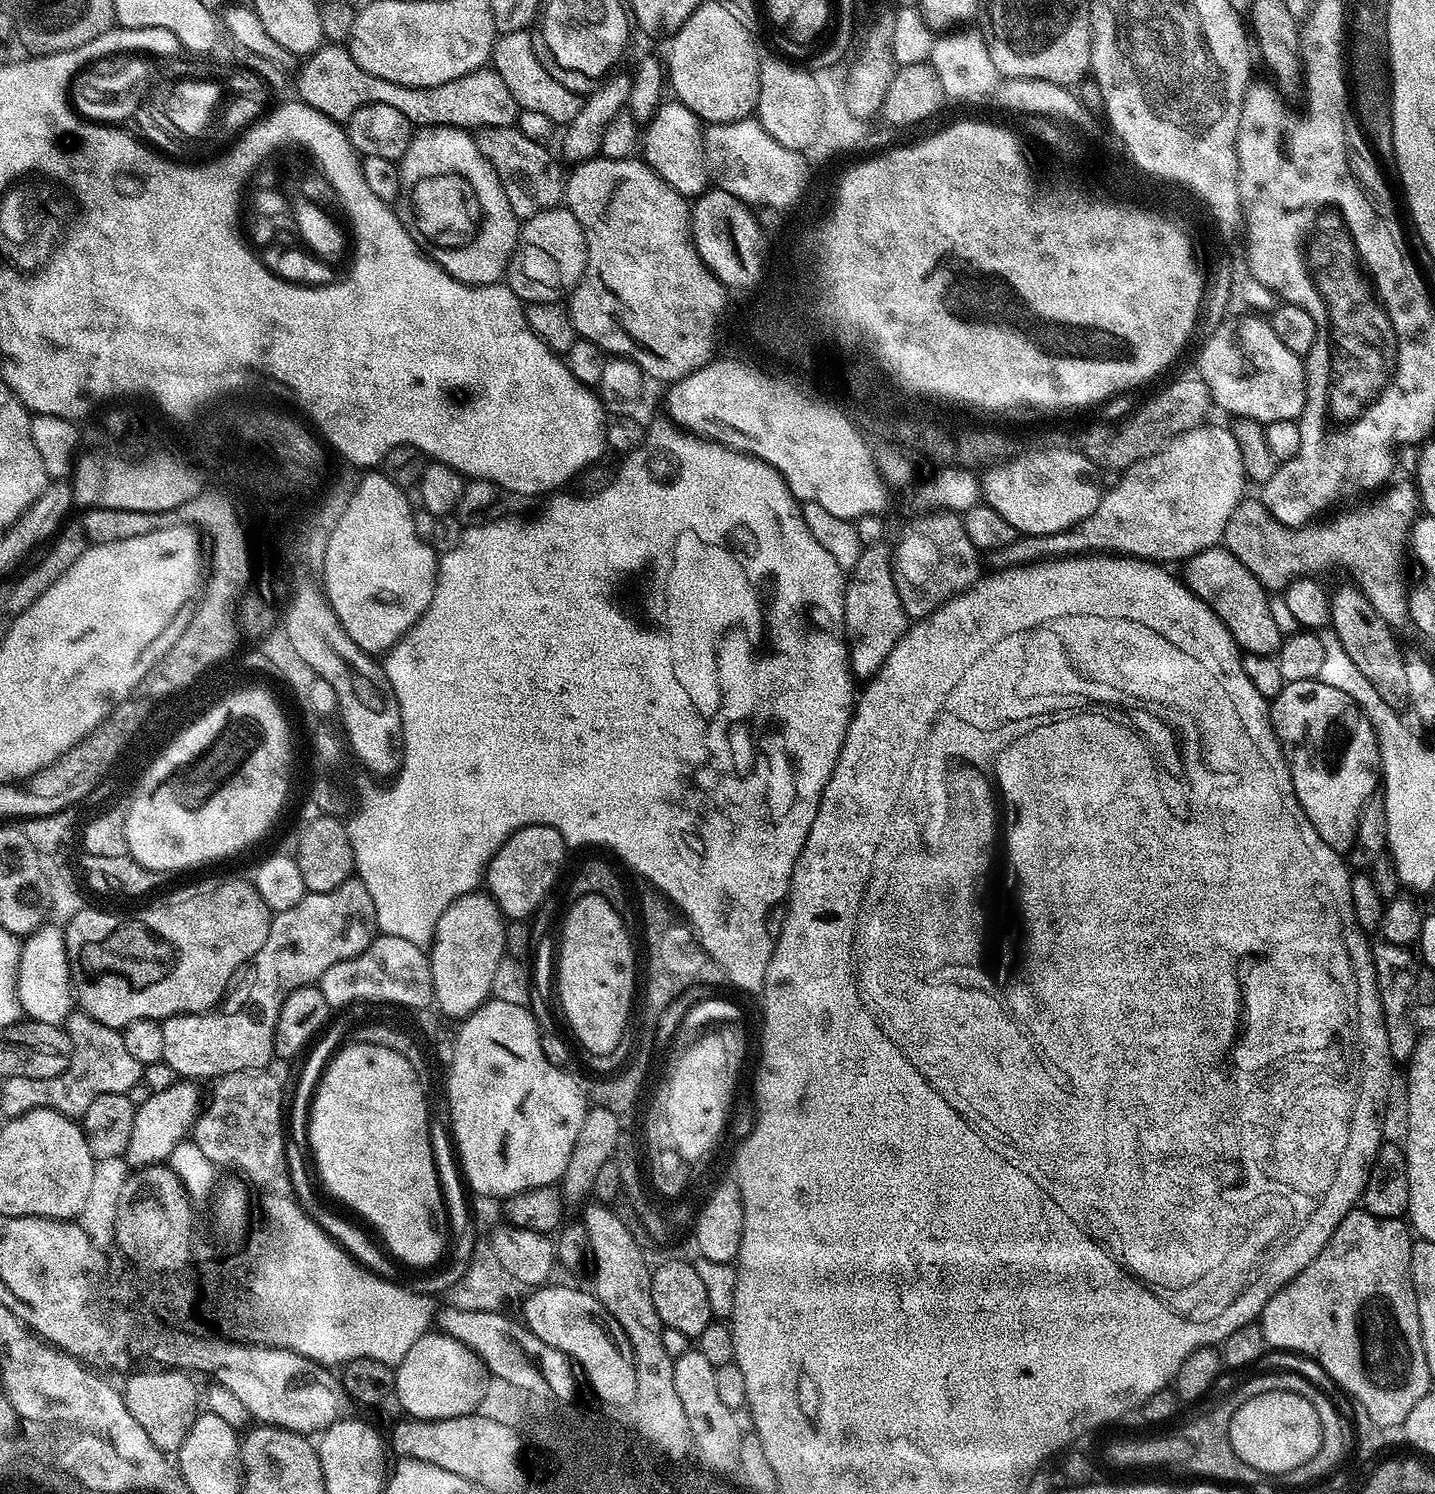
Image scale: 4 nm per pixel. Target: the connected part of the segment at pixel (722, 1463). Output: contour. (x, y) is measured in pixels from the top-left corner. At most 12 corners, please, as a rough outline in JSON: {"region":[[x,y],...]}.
{"region":[[699,1350],[674,1359],[690,1437],[717,1473],[740,1467],[746,1432]]}

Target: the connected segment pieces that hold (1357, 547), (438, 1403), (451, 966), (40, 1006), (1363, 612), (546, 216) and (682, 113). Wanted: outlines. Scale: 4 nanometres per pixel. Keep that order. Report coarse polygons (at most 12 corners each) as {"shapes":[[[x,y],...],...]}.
{"shapes":[[[1411,483],[1329,524],[1264,520],[1287,584],[1342,560],[1402,572],[1418,515]],[[429,1330],[394,1368],[409,1417],[477,1411],[483,1361]],[[480,890],[438,918],[432,999],[466,1017],[492,996],[506,917]],[[63,927],[27,937],[21,1013],[63,1025],[74,1011]],[[1355,583],[1331,591],[1329,625],[1392,709],[1409,703],[1395,631]],[[567,206],[520,225],[506,283],[522,302],[563,301],[588,247]],[[675,98],[642,132],[642,159],[685,198],[709,187],[702,121]]]}

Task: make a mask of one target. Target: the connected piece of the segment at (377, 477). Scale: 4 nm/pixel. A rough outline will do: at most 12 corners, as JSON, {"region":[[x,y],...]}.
{"region":[[360,477],[322,587],[369,654],[422,618],[438,553],[404,489]]}

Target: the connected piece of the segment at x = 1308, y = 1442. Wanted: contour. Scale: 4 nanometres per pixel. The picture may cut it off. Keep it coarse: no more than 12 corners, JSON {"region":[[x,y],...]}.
{"region":[[1290,1392],[1258,1394],[1229,1422],[1234,1454],[1283,1477],[1322,1446],[1320,1414]]}

